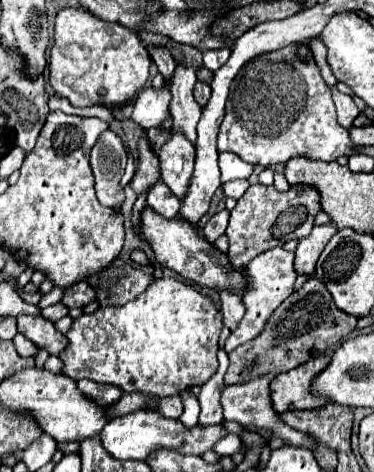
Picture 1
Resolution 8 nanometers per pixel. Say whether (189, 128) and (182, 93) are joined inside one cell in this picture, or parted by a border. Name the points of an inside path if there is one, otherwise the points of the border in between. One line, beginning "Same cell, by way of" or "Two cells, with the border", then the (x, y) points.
Same cell, by way of (187, 111)

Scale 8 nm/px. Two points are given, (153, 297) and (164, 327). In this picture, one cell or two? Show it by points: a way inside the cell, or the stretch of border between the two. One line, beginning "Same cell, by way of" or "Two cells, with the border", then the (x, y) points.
Same cell, by way of (166, 303)

